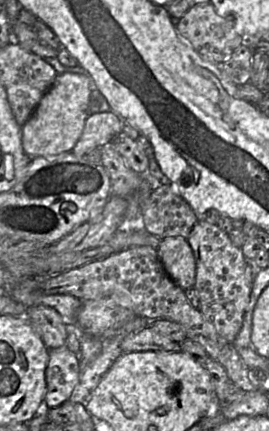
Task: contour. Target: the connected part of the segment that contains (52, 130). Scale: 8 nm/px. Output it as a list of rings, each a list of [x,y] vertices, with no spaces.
[[[58,74],[31,117],[22,127],[22,147],[31,158],[55,156],[71,152],[79,140],[89,115],[92,81],[87,74]]]

